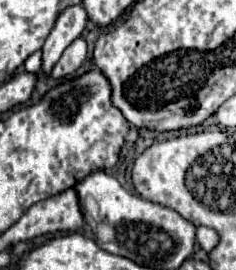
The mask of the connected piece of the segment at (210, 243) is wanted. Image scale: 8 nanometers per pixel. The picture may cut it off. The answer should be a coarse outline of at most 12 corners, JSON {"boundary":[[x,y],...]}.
{"boundary":[[198,227],[196,241],[204,251],[212,251],[220,239],[210,227]]}

